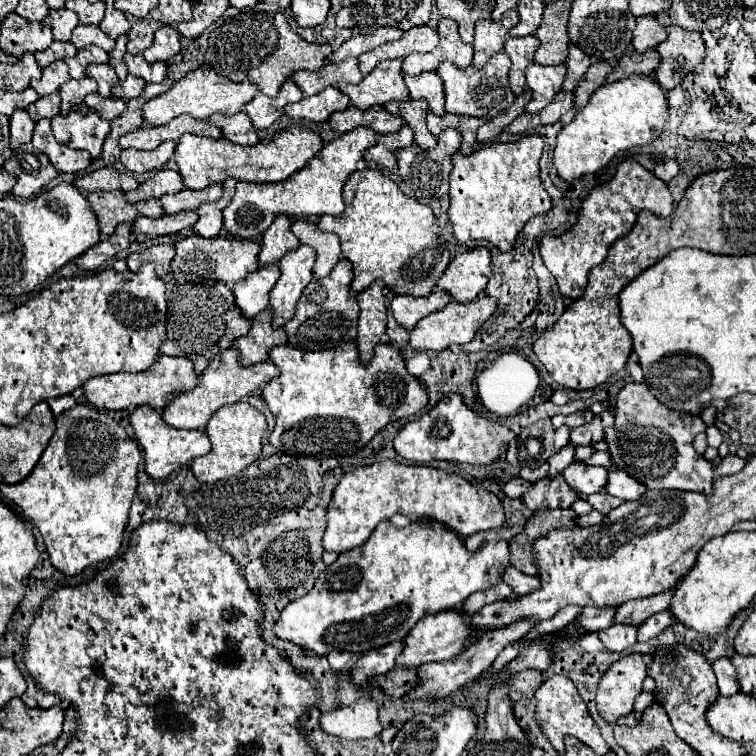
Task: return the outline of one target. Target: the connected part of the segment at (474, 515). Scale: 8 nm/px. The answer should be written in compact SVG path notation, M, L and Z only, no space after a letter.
M381 460L371 466L359 466L345 474L327 510L327 530L323 536L323 548L333 552L347 552L361 546L381 520L389 520L393 514L405 514L409 520L429 516L447 524L459 536L467 538L481 530L501 528L505 522L501 500L485 490L477 488L457 474L443 472L439 468L409 466L395 460Z

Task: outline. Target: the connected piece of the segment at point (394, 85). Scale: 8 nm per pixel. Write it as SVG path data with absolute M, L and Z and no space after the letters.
M385 60L379 62L359 84L337 84L337 88L349 96L349 100L359 108L367 110L375 104L383 106L385 102L409 100L409 90L405 88L401 76L403 60Z

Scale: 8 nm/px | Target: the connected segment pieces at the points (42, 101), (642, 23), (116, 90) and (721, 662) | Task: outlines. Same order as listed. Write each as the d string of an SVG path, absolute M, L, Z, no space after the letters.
M59 92L49 94L49 96L43 96L43 98L39 98L37 102L29 104L27 112L29 112L29 116L31 116L35 122L41 120L41 118L53 118L53 116L59 112L59 100L61 100Z
M641 16L637 18L637 26L633 30L631 44L637 52L645 52L661 44L665 38L667 38L667 30L661 24L657 24L655 16Z
M127 74L127 78L125 78L125 80L121 80L121 82L117 82L117 84L113 86L111 94L113 94L115 98L131 100L131 98L137 98L137 96L141 94L143 86L145 86L145 80L137 78L137 76L131 76L131 74Z
M719 658L719 660L715 660L715 662L713 662L713 670L715 670L715 674L717 674L719 694L731 696L731 694L739 692L735 668L733 668L733 664L731 664L729 658Z

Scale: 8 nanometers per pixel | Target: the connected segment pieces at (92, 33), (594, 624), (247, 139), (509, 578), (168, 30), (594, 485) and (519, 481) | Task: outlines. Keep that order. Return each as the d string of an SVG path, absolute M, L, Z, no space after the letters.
M79 24L79 26L73 30L73 34L71 34L71 42L75 44L77 50L79 50L79 48L85 48L85 46L89 46L89 44L97 44L97 46L101 46L105 52L109 52L109 50L115 48L115 40L109 38L105 32L101 32L99 26L83 26L83 24Z
M609 606L609 608L583 608L581 616L579 616L579 624L583 626L583 630L587 632L601 632L605 628L609 628L613 624L617 608Z
M239 112L235 116L209 116L207 122L215 124L223 132L223 138L233 144L253 146L259 142L259 136L245 112Z
M509 566L507 572L503 574L503 582L507 582L509 586L513 586L515 594L519 594L519 596L529 594L533 590L539 590L539 586L541 586L541 580L537 576L527 576L527 574L519 572L513 566Z
M163 24L155 32L153 44L143 52L143 58L149 60L149 62L155 62L155 60L167 62L171 56L175 56L179 52L179 48L181 48L181 44L179 44L177 30L173 26L169 26L169 24Z
M581 460L569 464L563 472L567 484L581 492L581 496L589 496L599 492L607 484L607 470L603 466L589 466Z
M515 476L515 478L511 478L511 480L503 486L503 492L505 492L507 498L521 498L529 488L531 488L531 482Z

